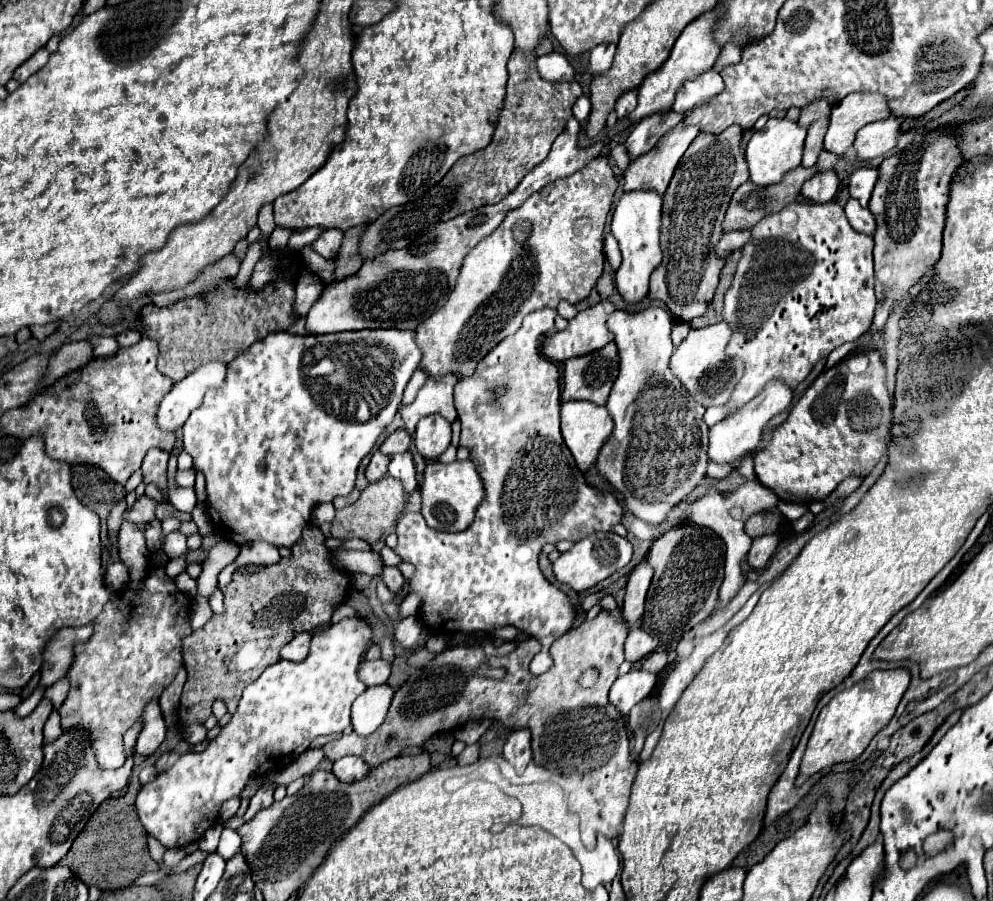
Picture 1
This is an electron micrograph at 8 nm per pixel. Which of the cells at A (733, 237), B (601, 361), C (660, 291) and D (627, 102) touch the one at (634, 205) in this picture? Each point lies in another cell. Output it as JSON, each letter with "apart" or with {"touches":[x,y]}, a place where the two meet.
{"A":"apart","B":"apart","C":{"touches":[659,245]},"D":"apart"}

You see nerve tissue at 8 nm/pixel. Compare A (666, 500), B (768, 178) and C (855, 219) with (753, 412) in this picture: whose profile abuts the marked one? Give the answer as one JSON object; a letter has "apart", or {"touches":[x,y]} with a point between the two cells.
{"A":{"touches":[708,445]},"B":"apart","C":"apart"}

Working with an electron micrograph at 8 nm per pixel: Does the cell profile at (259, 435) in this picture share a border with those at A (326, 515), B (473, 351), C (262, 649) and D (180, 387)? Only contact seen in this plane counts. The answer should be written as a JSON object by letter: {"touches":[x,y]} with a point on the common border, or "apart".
{"A":{"touches":[322,503]},"B":{"touches":[417,347]},"C":{"touches":[301,535]},"D":{"touches":[204,395]}}

